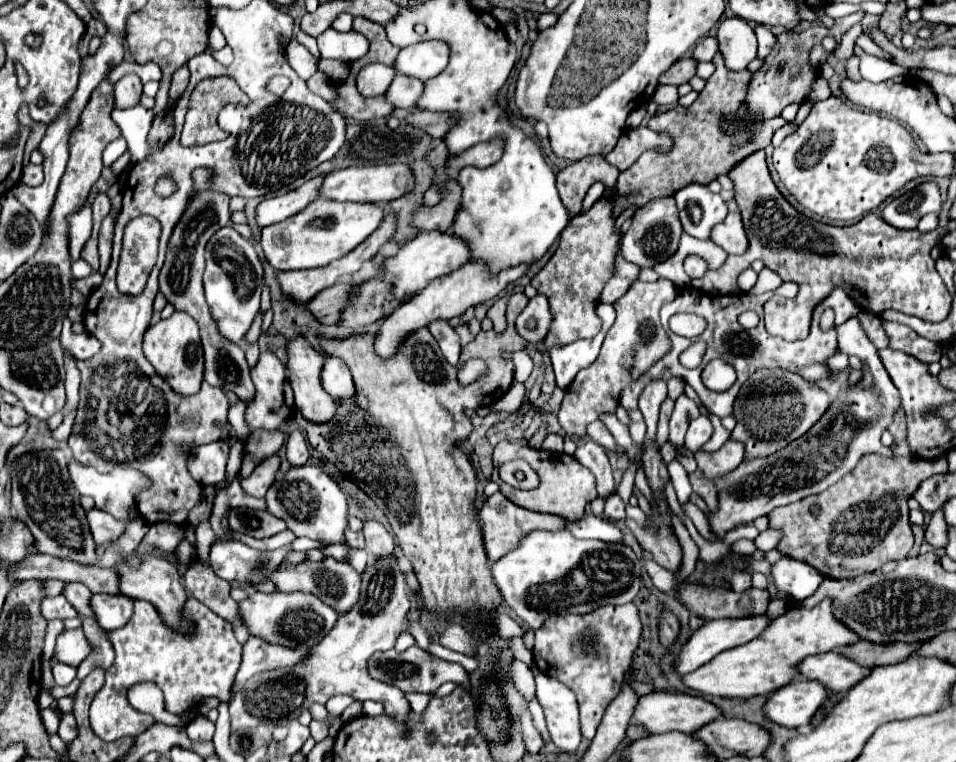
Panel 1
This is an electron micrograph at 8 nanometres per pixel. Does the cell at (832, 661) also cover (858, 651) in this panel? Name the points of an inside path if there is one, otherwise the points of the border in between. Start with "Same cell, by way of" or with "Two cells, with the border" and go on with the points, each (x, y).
Two cells, with the border (839, 650), (839, 652), (846, 659), (849, 659), (850, 661), (857, 663), (857, 666), (865, 667), (867, 670), (870, 671)

